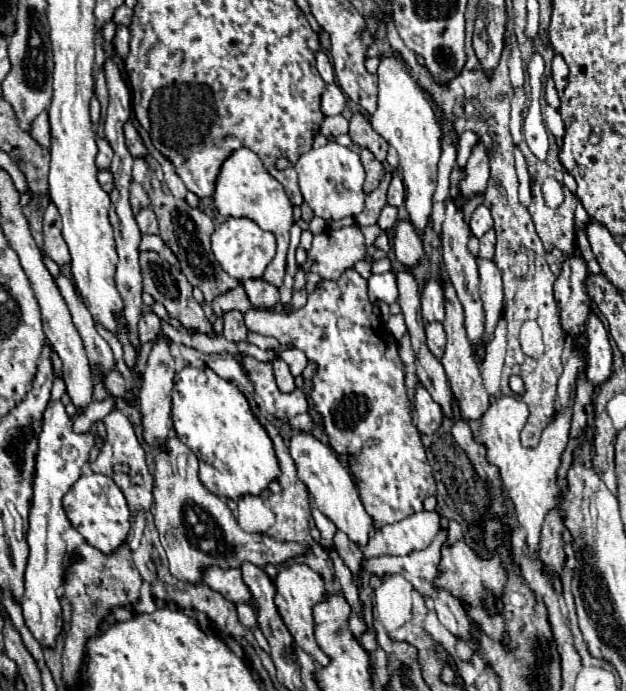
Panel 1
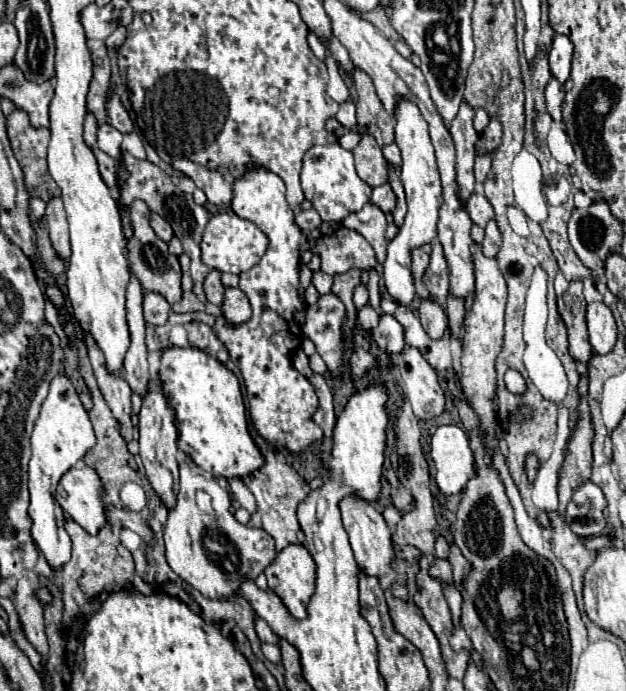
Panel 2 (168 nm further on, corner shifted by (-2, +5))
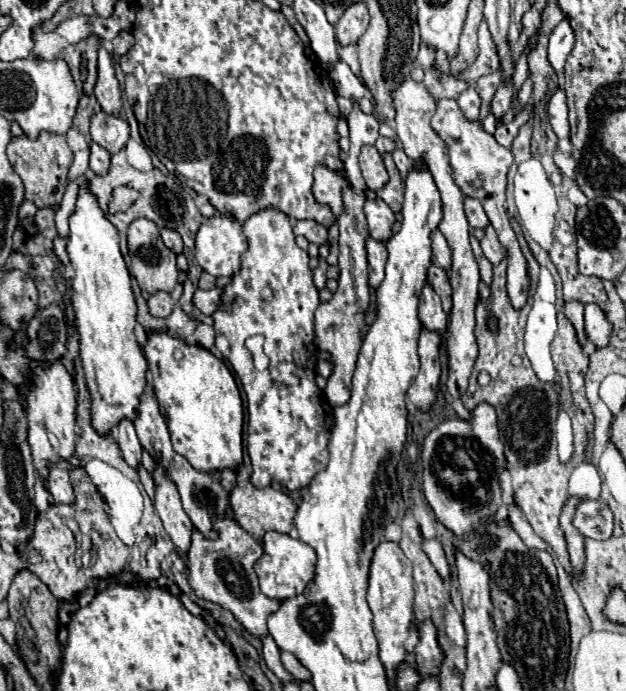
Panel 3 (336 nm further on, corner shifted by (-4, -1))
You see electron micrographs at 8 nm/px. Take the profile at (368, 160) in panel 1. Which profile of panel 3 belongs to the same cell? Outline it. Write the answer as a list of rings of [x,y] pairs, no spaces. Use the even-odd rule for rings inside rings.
[[[374,145],[362,147],[358,163],[360,163],[360,169],[362,169],[362,177],[366,181],[366,187],[370,191],[378,191],[386,185],[388,173],[386,173],[386,167],[382,163],[382,155],[376,151]]]

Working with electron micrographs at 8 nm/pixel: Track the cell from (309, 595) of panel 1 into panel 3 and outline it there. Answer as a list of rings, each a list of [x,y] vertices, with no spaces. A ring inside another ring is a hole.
[[[274,531],[264,535],[262,547],[264,547],[264,555],[256,563],[256,573],[260,579],[262,593],[278,601],[300,595],[300,591],[304,591],[304,587],[312,581],[312,575],[316,575],[316,553],[312,551],[312,547],[302,543],[300,539],[292,539],[290,535],[282,535]]]

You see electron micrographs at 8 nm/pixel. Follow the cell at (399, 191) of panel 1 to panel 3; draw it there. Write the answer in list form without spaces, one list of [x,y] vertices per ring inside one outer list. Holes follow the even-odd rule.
[[[376,197],[374,201],[366,199],[366,203],[364,203],[364,213],[366,213],[366,219],[368,219],[370,235],[372,235],[374,239],[388,241],[390,235],[392,235],[392,225],[394,225],[394,221],[396,221],[394,211],[392,211],[380,197]]]

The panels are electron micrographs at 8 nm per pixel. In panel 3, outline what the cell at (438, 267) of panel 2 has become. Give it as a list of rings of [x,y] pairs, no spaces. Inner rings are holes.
[[[440,231],[432,233],[432,263],[442,269],[450,269],[450,247]]]

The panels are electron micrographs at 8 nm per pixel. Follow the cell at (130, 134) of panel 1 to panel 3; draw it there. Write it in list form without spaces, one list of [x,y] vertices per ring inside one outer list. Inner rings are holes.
[[[100,47],[100,51],[98,51],[98,81],[96,81],[94,93],[96,93],[100,107],[104,111],[108,111],[108,115],[120,115],[122,117],[118,79],[114,77],[114,65],[112,65],[112,59],[104,47]]]

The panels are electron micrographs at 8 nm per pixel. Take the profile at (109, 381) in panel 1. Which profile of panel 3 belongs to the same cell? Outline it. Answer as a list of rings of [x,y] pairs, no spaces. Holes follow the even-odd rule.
[[[141,463],[139,464],[137,471],[145,491],[148,493],[148,496],[154,503],[155,491],[154,491],[154,482],[151,475],[147,472],[147,470],[143,467]]]

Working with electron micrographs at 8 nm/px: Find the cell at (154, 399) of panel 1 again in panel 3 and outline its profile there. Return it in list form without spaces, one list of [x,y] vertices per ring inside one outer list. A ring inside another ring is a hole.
[[[154,459],[154,507],[158,511],[158,517],[164,523],[164,529],[168,531],[170,539],[178,547],[178,551],[184,555],[190,545],[190,533],[192,533],[192,521],[188,519],[186,511],[182,509],[180,495],[176,495],[176,487],[168,483],[168,475],[164,475],[164,467],[160,467],[160,459]]]

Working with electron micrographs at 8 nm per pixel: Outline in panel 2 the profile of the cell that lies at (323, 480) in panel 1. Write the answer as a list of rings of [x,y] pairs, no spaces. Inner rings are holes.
[[[346,497],[346,501],[342,501],[342,519],[344,519],[344,529],[350,535],[350,543],[352,543],[354,557],[356,557],[360,571],[368,577],[386,575],[392,567],[394,545],[392,545],[392,531],[384,523],[380,511],[376,511],[370,503],[358,497]]]

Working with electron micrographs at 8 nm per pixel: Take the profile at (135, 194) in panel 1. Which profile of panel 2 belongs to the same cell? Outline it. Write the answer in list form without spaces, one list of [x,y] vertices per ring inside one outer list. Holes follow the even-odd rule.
[[[134,201],[134,205],[130,205],[130,221],[132,221],[132,239],[128,239],[130,273],[142,283],[146,291],[162,293],[170,303],[176,303],[182,295],[180,263],[176,255],[170,255],[168,245],[150,227],[150,209],[146,207],[144,201]]]

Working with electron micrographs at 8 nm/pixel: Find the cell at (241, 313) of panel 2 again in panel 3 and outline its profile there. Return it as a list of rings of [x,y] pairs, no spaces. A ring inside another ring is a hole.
[[[198,289],[196,293],[194,293],[194,305],[202,311],[202,313],[206,313],[206,315],[212,315],[214,311],[216,311],[216,307],[220,305],[220,299],[222,299],[222,289],[210,289],[210,291],[202,291],[202,289]]]

